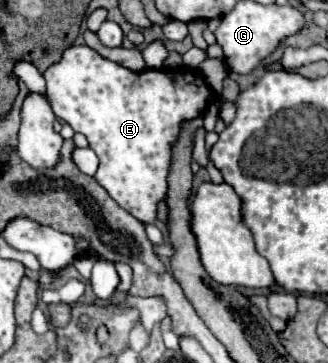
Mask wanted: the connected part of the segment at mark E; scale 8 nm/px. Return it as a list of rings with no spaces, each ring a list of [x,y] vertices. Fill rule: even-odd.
[[[69,46],[61,60],[51,64],[43,78],[47,82],[47,98],[51,102],[53,114],[59,120],[65,120],[75,132],[81,132],[89,148],[95,150],[99,158],[99,168],[95,172],[95,180],[107,190],[107,194],[129,214],[133,214],[143,224],[155,224],[157,220],[157,204],[167,198],[169,190],[169,172],[171,172],[171,156],[173,146],[179,140],[181,124],[185,120],[195,120],[207,110],[207,104],[213,102],[219,110],[223,106],[221,98],[213,94],[209,84],[205,82],[203,74],[197,72],[197,68],[173,68],[171,72],[165,70],[141,70],[133,72],[117,62],[111,62],[103,58],[99,52],[95,52],[89,46]]]

